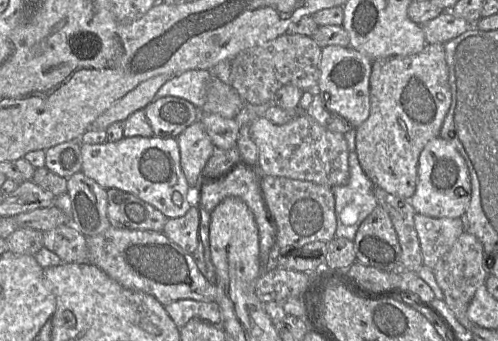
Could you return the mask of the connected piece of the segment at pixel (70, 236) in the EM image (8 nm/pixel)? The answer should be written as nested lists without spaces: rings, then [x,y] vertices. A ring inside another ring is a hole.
[[[69,224],[42,232],[42,243],[64,263],[89,263],[86,237]]]

